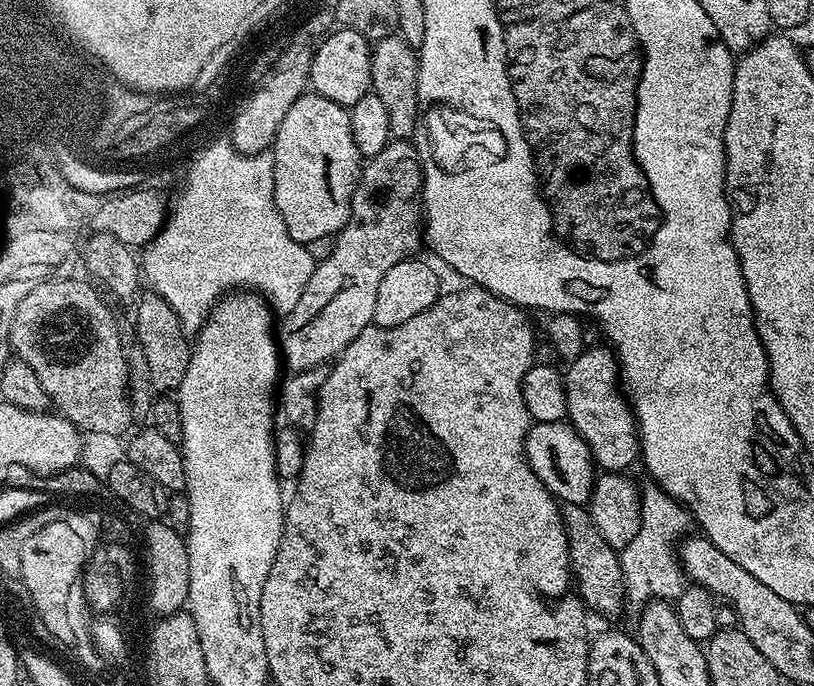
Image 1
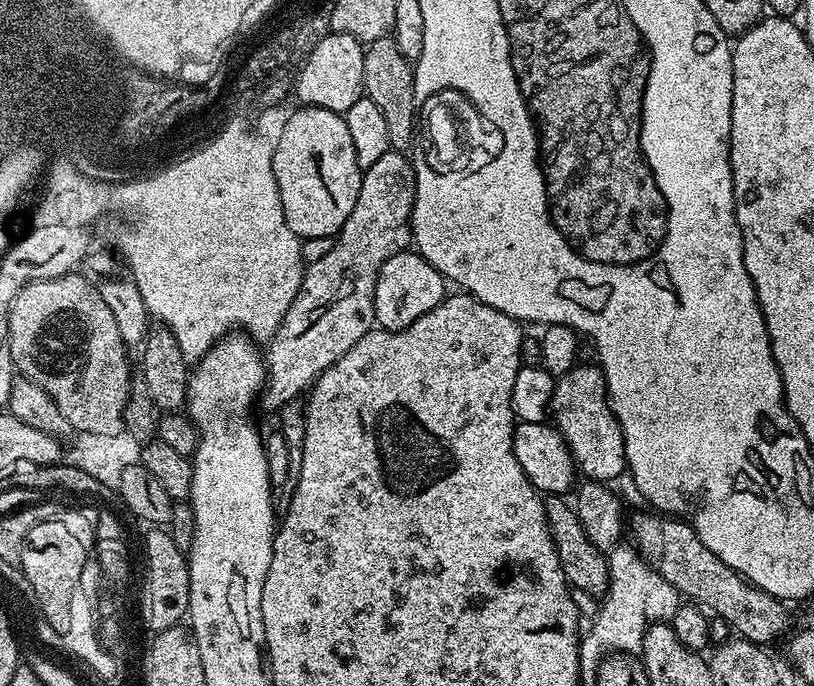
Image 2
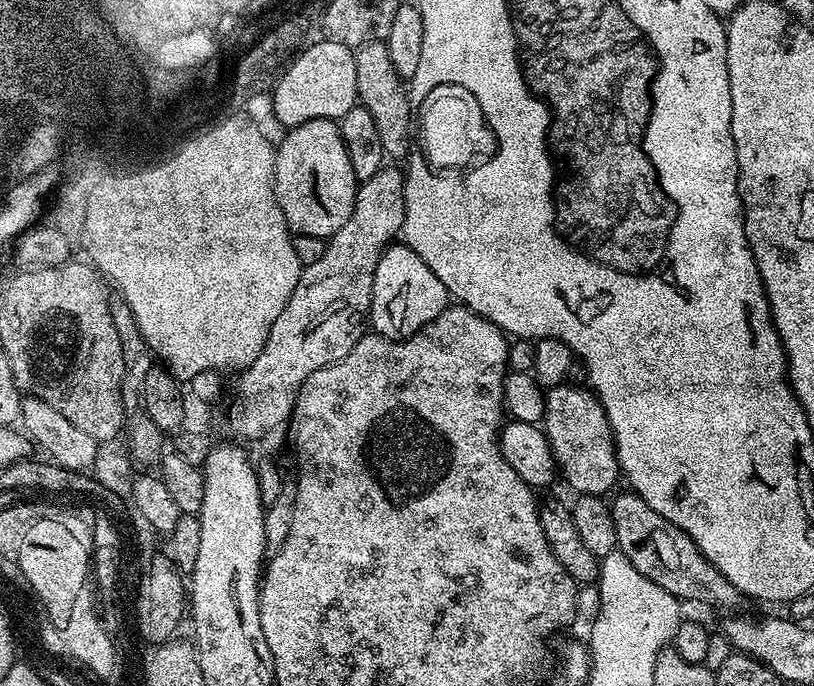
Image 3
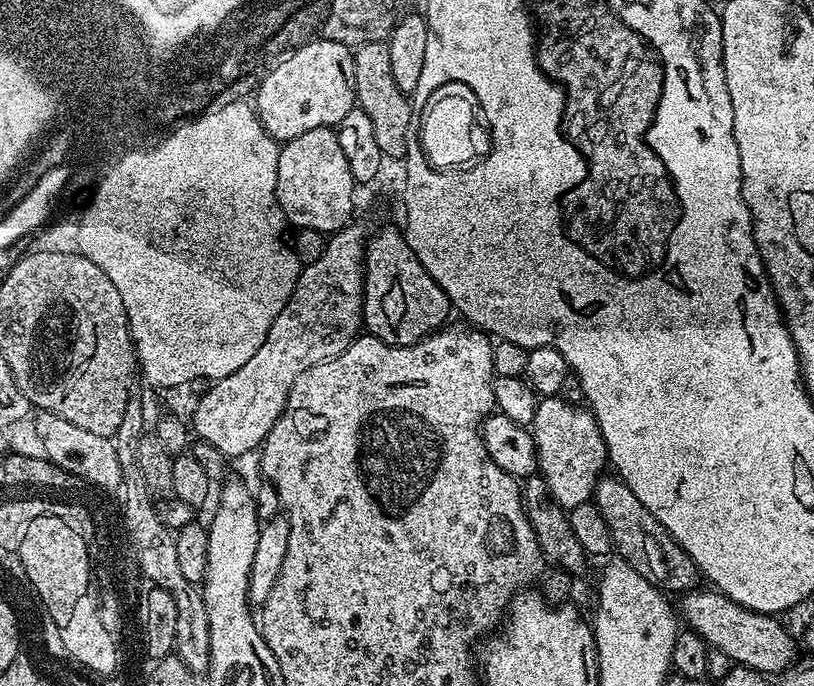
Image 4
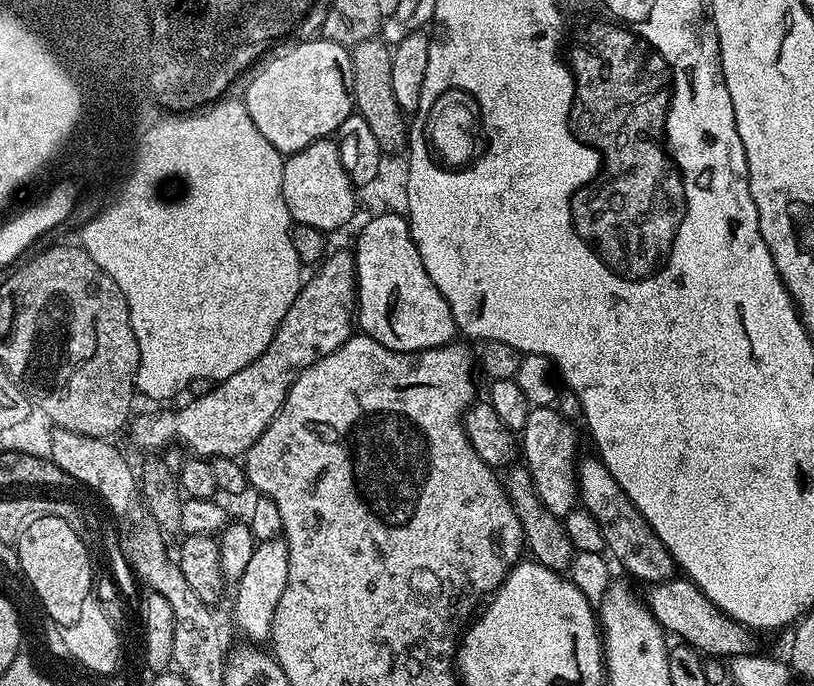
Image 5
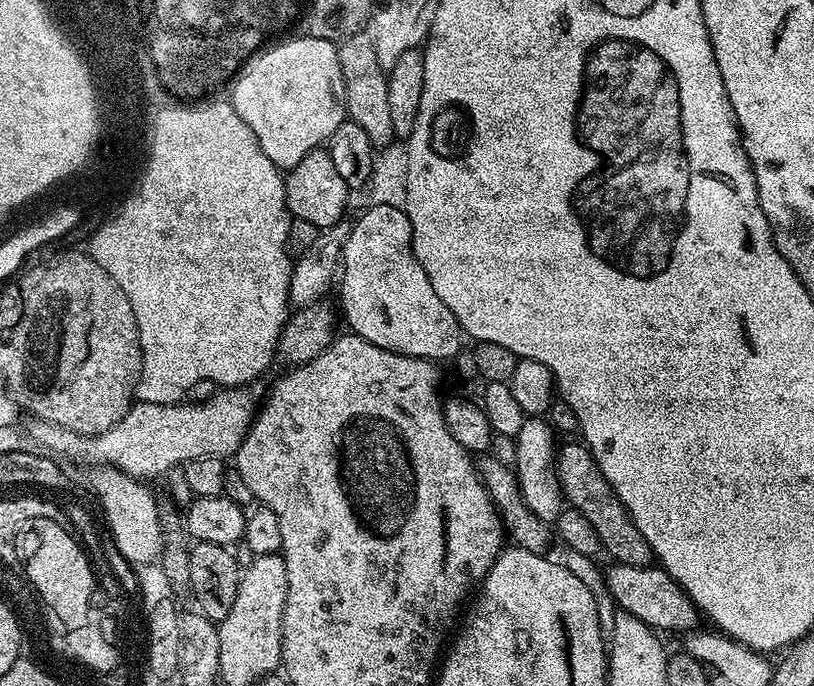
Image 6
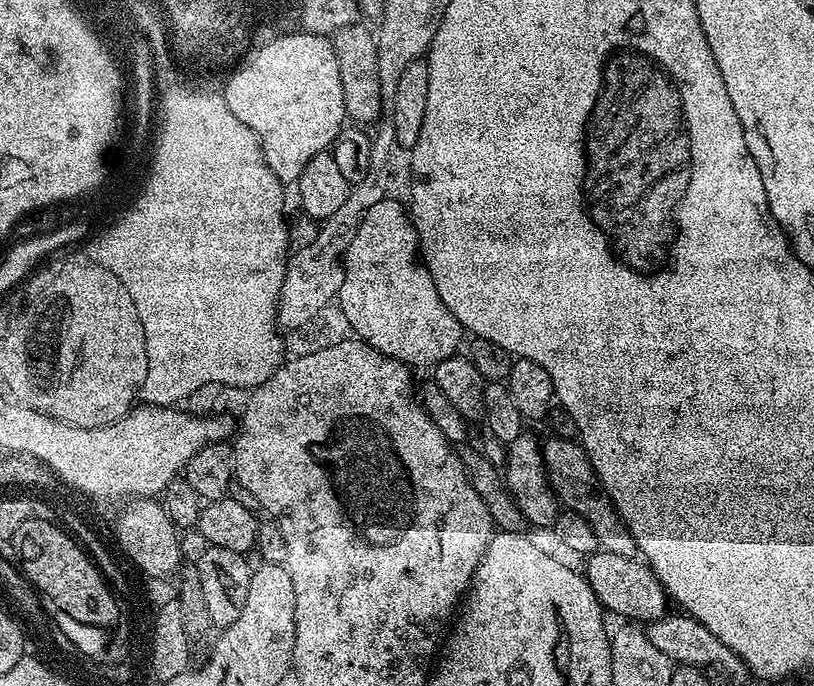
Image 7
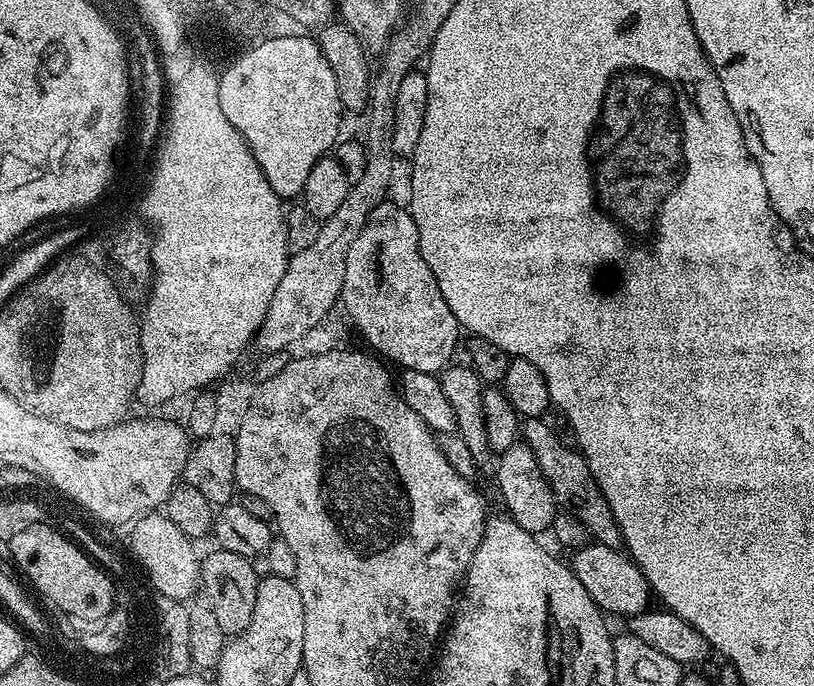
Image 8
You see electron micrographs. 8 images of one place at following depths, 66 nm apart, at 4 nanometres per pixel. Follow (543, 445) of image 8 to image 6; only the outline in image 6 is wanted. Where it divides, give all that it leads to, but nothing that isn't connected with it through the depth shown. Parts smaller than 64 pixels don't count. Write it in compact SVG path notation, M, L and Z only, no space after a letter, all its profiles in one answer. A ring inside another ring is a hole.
M577 442L577 444L559 445L556 453L556 477L560 483L563 499L571 508L578 510L578 514L584 515L589 520L590 526L594 526L594 531L598 533L600 539L601 549L605 553L609 552L615 563L639 568L653 563L652 547L646 542L646 538L642 538L626 506L622 506L610 482L606 482L606 478L598 470L598 462L592 457L587 444Z

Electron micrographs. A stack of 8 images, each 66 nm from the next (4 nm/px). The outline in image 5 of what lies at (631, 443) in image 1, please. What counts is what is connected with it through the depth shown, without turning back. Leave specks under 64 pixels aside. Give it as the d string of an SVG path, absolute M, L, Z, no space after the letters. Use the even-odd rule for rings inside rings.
M552 406L532 408L526 418L524 431L519 433L518 448L522 453L523 467L527 468L532 479L536 497L540 499L542 506L546 506L546 510L550 510L550 514L563 518L578 504L576 447L580 440L576 437L575 426L566 417L559 416L556 410Z

